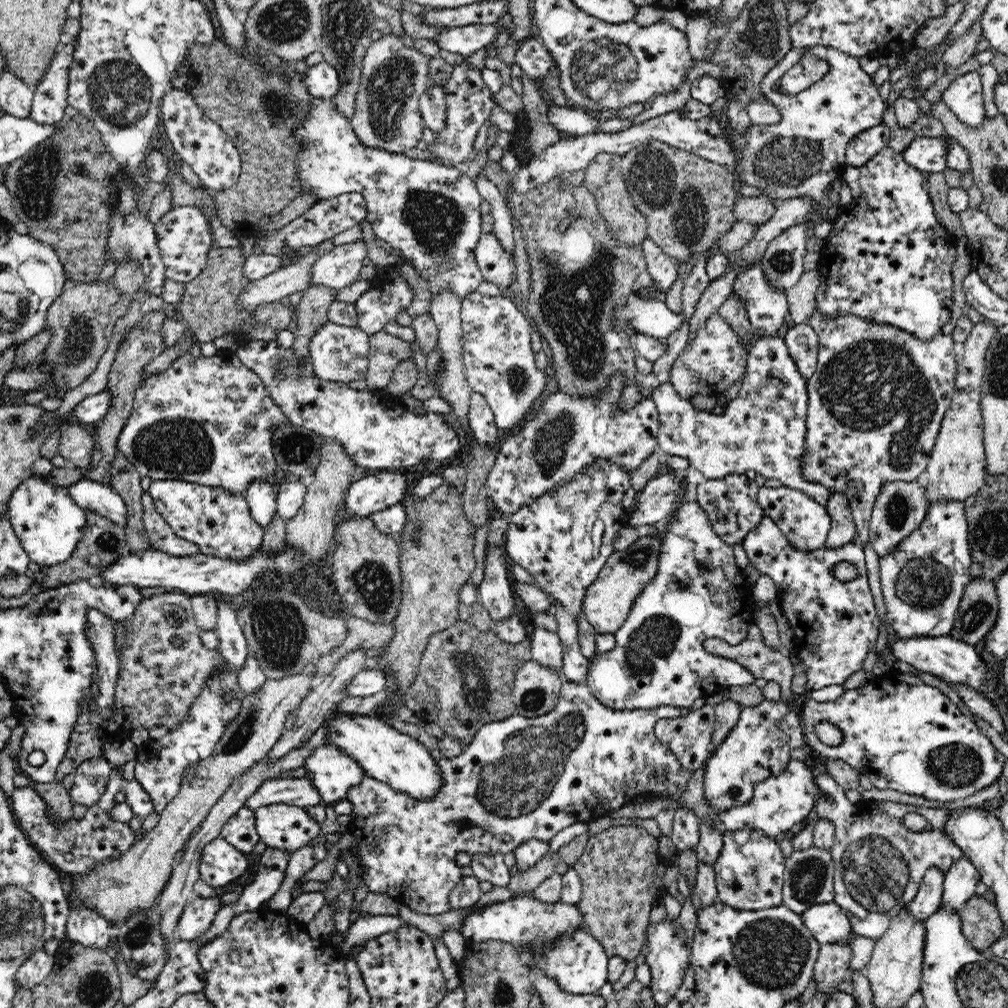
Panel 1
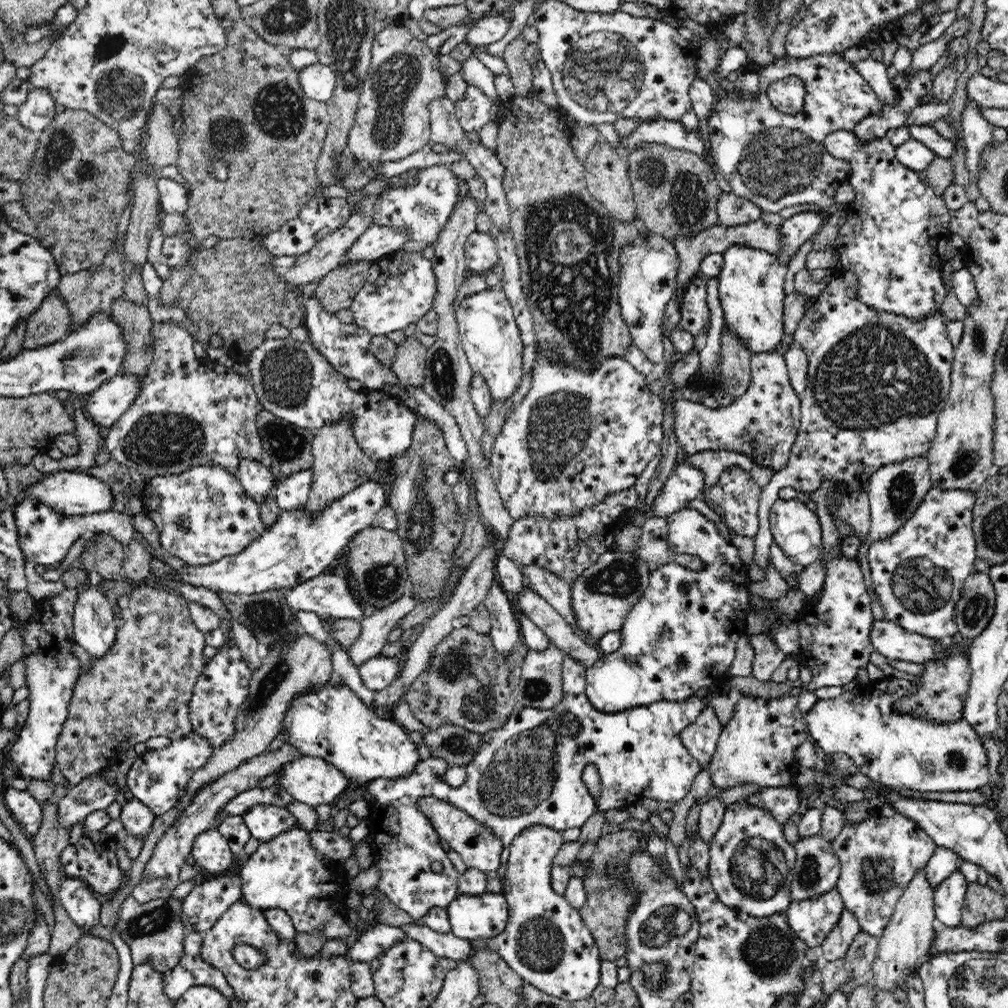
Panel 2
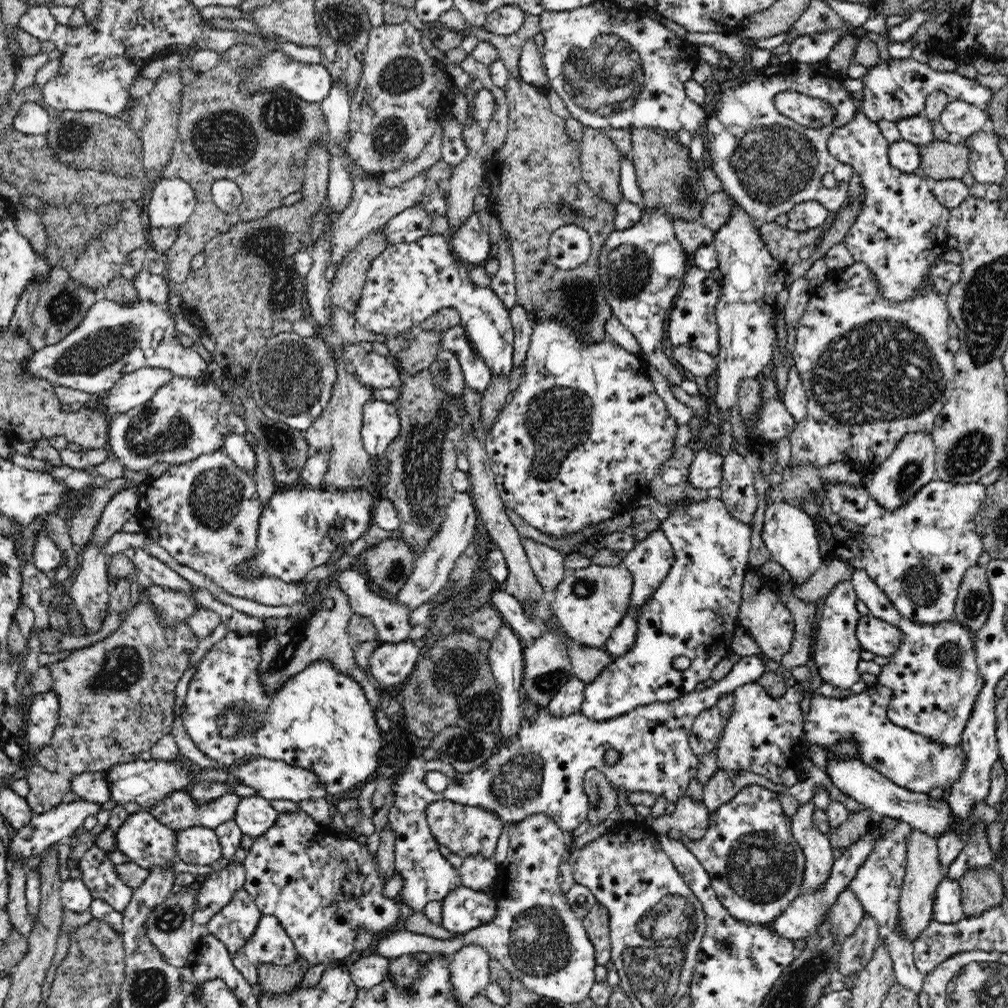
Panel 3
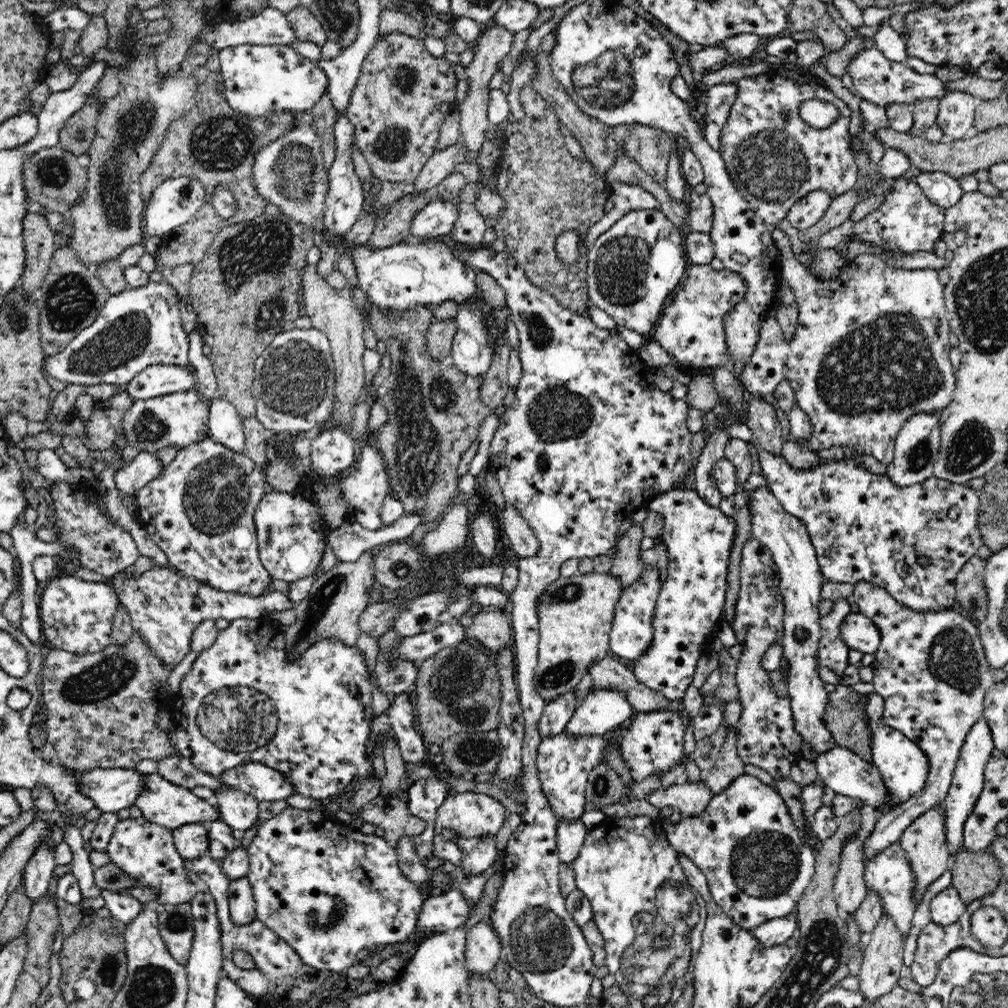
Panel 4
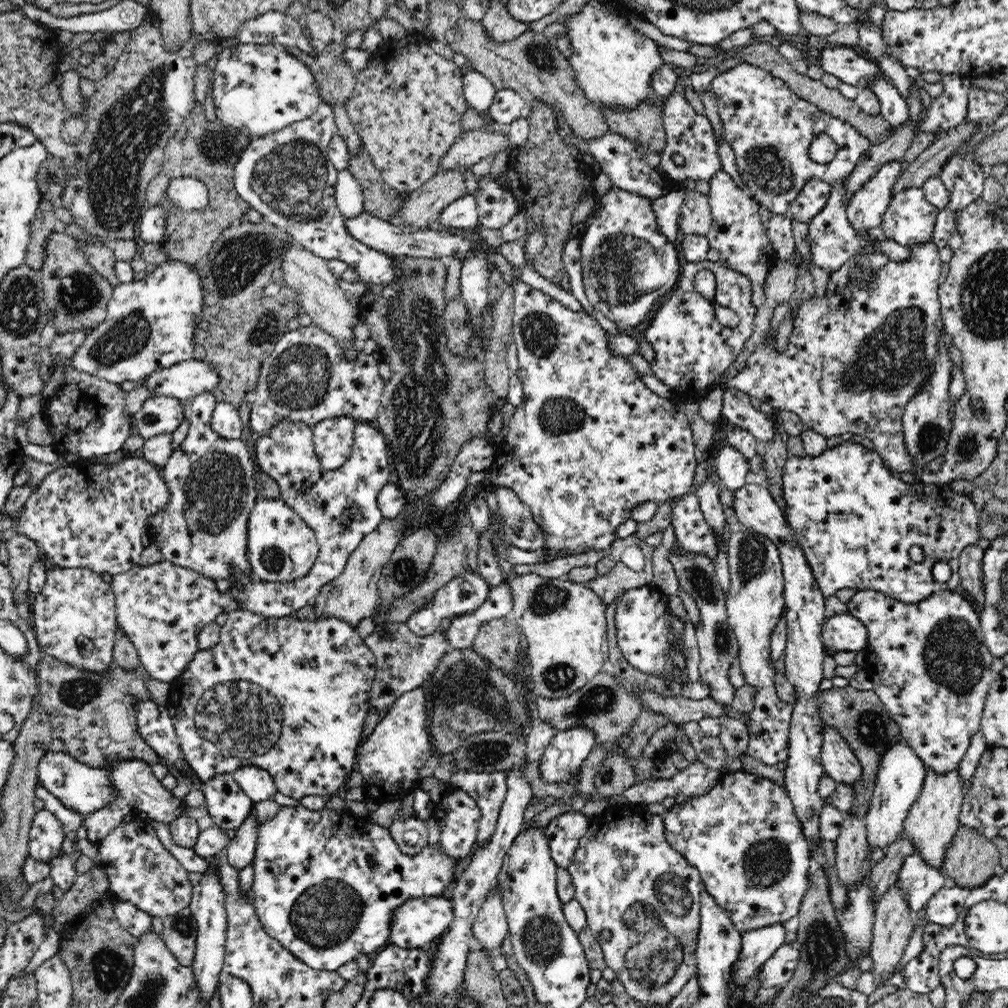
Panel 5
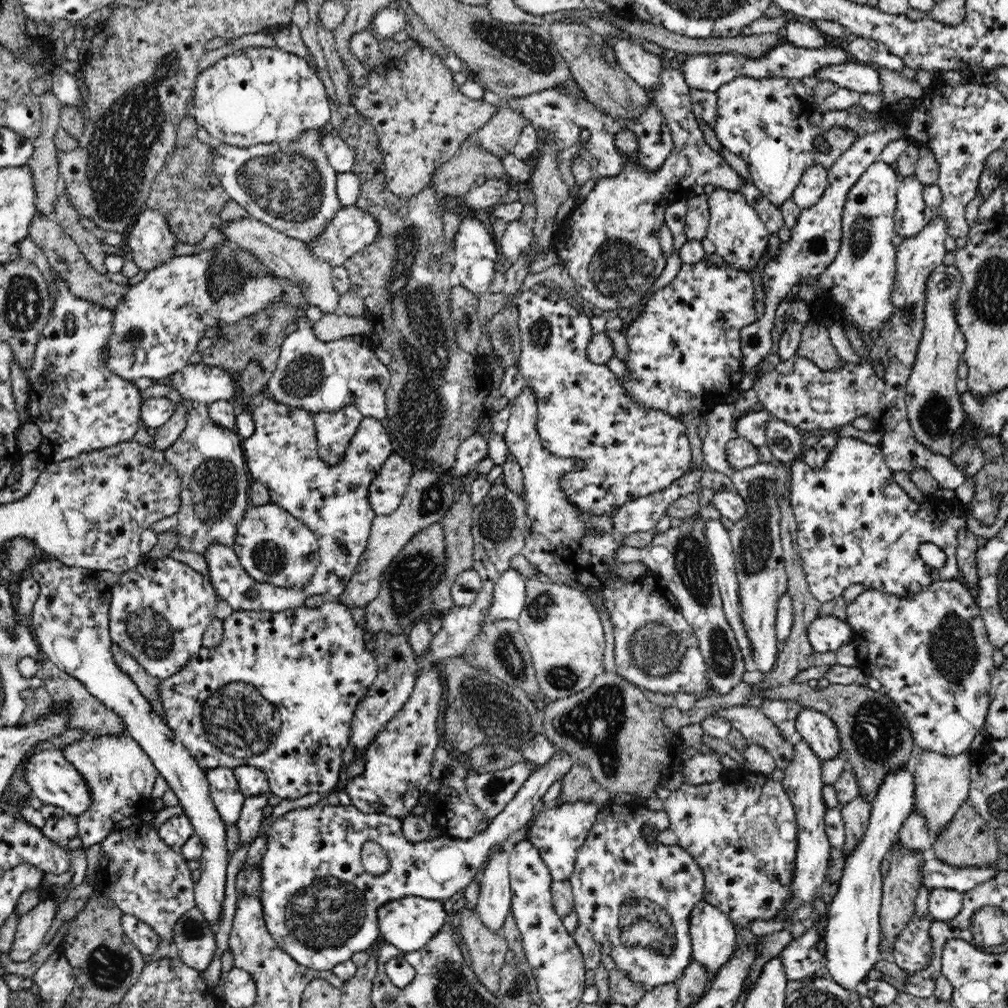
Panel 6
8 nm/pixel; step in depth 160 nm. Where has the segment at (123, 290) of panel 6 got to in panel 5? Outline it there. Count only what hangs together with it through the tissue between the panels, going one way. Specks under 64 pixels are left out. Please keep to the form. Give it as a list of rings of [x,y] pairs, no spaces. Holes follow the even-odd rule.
[[[52,230],[46,238],[44,252],[41,279],[45,301],[49,313],[54,314],[57,332],[68,332],[82,326],[95,329],[106,318],[107,304],[115,287],[89,264],[80,241],[71,235]]]

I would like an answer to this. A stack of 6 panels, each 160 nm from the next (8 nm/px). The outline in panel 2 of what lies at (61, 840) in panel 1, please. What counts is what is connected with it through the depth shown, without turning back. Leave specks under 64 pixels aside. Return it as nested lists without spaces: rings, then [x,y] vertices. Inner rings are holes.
[[[9,786],[4,793],[4,802],[14,820],[29,837],[41,828],[42,810],[40,803],[25,790]],[[93,832],[90,836],[82,836],[77,844],[68,845],[61,852],[61,868],[68,878],[81,879],[100,896],[114,895],[125,883],[125,876],[118,867],[116,844],[118,836],[106,836]]]

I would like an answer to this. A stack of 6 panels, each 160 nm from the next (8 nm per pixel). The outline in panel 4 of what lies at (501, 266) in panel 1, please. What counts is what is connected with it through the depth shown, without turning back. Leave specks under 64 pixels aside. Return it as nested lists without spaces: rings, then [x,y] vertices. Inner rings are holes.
[[[473,206],[466,207],[458,222],[454,225],[452,232],[447,238],[451,242],[461,244],[461,246],[469,246],[470,248],[478,248],[485,245],[484,232],[486,232],[486,222]]]

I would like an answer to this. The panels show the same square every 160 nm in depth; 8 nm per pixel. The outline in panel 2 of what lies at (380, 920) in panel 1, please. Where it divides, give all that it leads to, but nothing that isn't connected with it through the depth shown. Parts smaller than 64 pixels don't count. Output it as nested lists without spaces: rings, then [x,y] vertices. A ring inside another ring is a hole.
[[[425,924],[406,925],[402,929],[409,934],[409,938],[423,944],[440,958],[452,958],[456,961],[470,957],[473,953],[468,940],[458,938],[452,932],[440,934]]]

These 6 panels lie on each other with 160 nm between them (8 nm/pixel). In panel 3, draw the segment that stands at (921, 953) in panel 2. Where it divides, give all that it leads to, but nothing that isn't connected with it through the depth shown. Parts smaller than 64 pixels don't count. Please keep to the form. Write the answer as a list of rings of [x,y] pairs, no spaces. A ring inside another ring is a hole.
[[[911,828],[911,834],[906,840],[905,879],[901,886],[899,900],[899,928],[912,941],[928,926],[933,919],[933,906],[938,885],[945,879],[946,870],[939,857],[937,838],[926,835],[920,829]]]

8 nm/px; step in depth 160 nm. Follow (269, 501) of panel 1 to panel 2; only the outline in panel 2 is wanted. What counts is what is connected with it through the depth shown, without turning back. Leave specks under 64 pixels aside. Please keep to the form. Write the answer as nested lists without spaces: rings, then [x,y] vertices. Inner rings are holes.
[[[240,456],[238,458],[238,472],[236,477],[245,488],[245,491],[258,503],[273,493],[277,478],[268,467],[253,456]]]

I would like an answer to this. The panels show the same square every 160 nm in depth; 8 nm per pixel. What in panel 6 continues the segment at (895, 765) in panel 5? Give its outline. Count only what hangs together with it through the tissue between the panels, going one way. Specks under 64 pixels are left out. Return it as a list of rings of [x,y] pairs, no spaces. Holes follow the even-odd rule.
[[[907,768],[892,771],[883,780],[876,796],[871,799],[872,808],[868,829],[863,838],[859,840],[858,846],[855,846],[854,850],[845,856],[838,890],[828,904],[824,922],[825,965],[830,978],[852,993],[858,993],[858,984],[872,977],[870,970],[875,968],[876,963],[881,960],[879,916],[883,877],[880,873],[880,865],[882,860],[888,857],[890,848],[914,804],[913,774]]]

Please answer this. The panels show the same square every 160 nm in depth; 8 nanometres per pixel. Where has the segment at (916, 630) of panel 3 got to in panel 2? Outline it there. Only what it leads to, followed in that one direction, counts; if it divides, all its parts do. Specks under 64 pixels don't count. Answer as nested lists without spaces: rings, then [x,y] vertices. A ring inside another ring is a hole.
[[[958,637],[946,640],[944,647],[944,657],[924,660],[923,671],[915,675],[918,684],[915,692],[904,696],[900,701],[893,704],[896,715],[912,715],[922,721],[932,721],[932,723],[944,724],[959,721],[963,718],[963,708],[970,694],[971,684],[971,664],[969,663],[968,651],[962,647]]]

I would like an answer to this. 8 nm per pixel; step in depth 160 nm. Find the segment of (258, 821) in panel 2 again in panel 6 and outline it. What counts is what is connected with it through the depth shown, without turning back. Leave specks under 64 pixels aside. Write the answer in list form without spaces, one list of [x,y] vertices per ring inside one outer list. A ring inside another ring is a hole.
[[[218,766],[206,770],[210,794],[218,814],[227,826],[237,824],[245,798],[239,787],[234,769]]]

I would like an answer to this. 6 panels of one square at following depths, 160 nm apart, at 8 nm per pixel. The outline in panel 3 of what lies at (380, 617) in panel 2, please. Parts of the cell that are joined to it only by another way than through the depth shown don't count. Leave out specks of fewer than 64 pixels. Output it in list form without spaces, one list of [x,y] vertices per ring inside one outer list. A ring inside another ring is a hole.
[[[456,493],[447,506],[444,522],[440,524],[438,532],[426,544],[425,550],[415,562],[410,577],[394,600],[414,609],[422,603],[432,602],[448,584],[450,574],[456,566],[456,560],[466,552],[468,545],[473,541],[473,536],[476,534],[476,522],[478,522],[476,507],[471,493]]]

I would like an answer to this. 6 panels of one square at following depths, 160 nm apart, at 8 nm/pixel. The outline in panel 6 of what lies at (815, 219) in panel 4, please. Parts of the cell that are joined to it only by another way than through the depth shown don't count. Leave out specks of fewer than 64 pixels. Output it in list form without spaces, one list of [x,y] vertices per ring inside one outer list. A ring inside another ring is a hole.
[[[812,164],[806,168],[792,196],[794,203],[801,210],[811,208],[812,205],[818,203],[818,199],[828,186],[827,172],[828,168],[824,168],[821,164]]]

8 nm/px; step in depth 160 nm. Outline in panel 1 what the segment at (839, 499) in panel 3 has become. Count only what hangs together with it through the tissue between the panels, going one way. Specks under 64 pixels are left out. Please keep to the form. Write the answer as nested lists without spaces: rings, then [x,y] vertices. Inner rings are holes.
[[[934,500],[934,502],[929,502],[926,516],[918,528],[914,528],[914,532],[902,538],[893,552],[880,557],[879,563],[886,619],[896,631],[896,636],[915,638],[951,635],[964,590],[974,579],[970,574],[973,560],[964,501]]]

